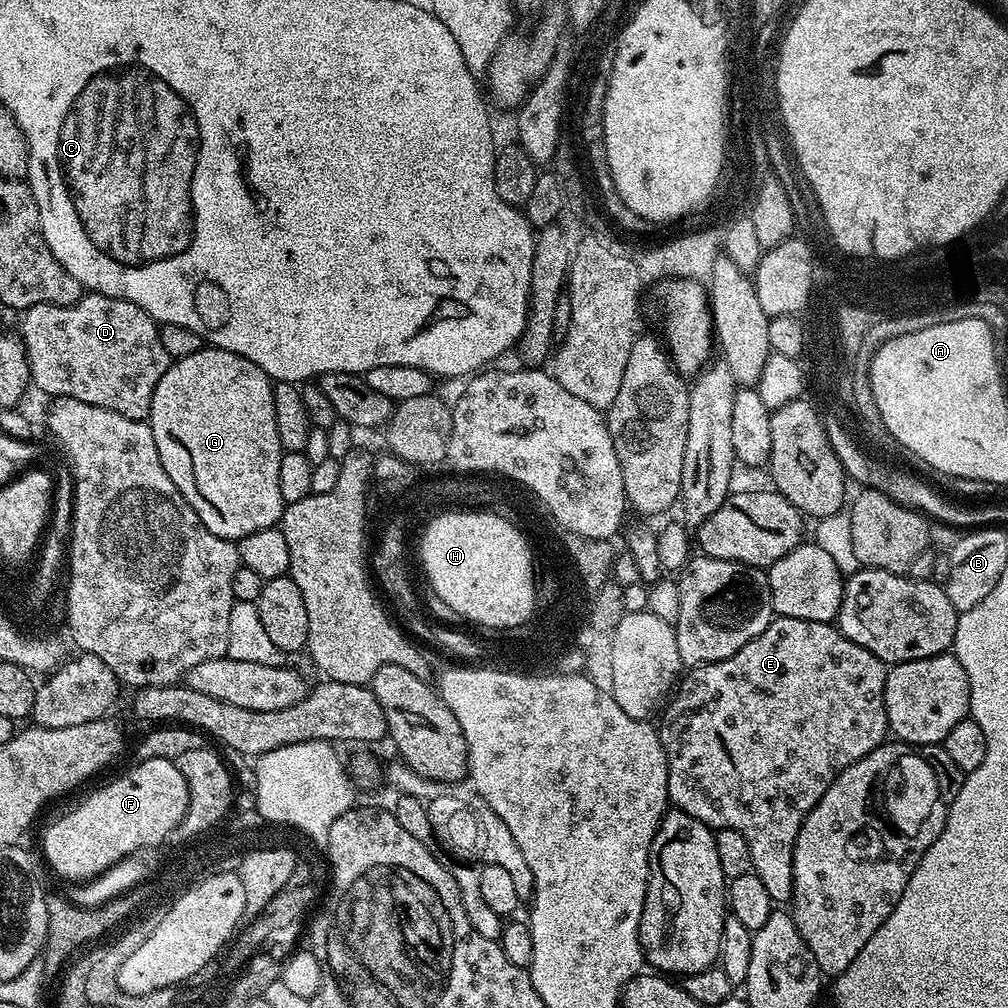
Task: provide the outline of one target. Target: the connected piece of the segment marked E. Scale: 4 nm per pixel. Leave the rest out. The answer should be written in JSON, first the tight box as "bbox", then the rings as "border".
{"bbox":[658,616,889,905],"border":[[[776,616],[770,622],[770,626],[766,626],[766,630],[758,634],[758,638],[746,642],[746,646],[742,646],[738,654],[713,664],[693,667],[689,672],[692,673],[679,681],[674,695],[663,709],[664,717],[661,718],[660,724],[658,723],[660,741],[668,759],[668,798],[671,807],[690,814],[690,818],[698,818],[698,822],[707,824],[713,830],[718,828],[738,830],[738,834],[746,838],[746,846],[750,846],[752,871],[758,878],[762,878],[762,886],[766,886],[766,894],[770,894],[773,905],[787,905],[791,901],[794,890],[794,846],[806,814],[810,814],[810,810],[818,806],[822,794],[826,794],[826,790],[843,768],[858,762],[858,758],[870,754],[870,750],[885,743],[889,735],[884,705],[884,687],[888,668],[877,656],[870,654],[870,650],[858,646],[858,642],[850,642],[850,638],[841,634],[835,623],[810,622],[806,618]]]}

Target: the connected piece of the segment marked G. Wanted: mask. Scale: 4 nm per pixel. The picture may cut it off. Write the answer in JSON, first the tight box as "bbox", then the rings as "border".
{"bbox":[150,346,286,542],"border":[[[201,346],[186,358],[172,360],[154,390],[150,423],[158,458],[202,526],[223,540],[239,542],[254,530],[277,527],[284,517],[286,505],[278,490],[278,462],[284,452],[278,442],[278,426],[274,426],[273,387],[273,380],[254,362],[230,350]]]}

